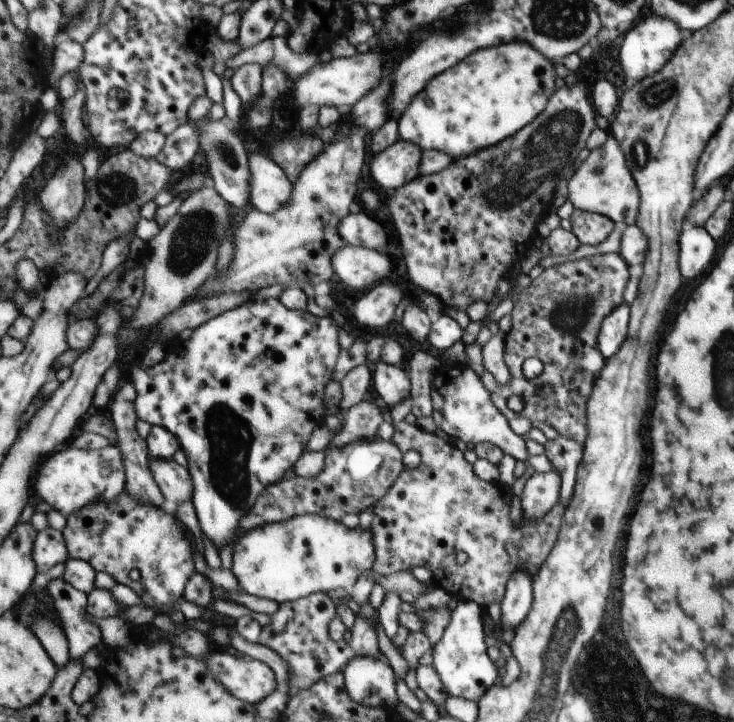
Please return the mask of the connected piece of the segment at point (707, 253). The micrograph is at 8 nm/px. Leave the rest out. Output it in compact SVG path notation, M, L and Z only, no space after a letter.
M686 224L681 236L681 271L688 280L704 274L716 256L716 241L704 227Z

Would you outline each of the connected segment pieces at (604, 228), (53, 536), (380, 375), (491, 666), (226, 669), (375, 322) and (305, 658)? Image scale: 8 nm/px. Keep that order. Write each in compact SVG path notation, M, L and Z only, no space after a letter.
M574 209L569 218L572 232L578 237L581 244L600 244L610 236L615 222L606 215L590 211Z
M54 527L43 530L36 541L35 557L40 573L68 562L71 559L71 552L65 532Z
M376 362L372 372L374 390L390 408L411 396L411 380L408 373L398 367Z
M461 600L451 612L451 619L442 638L432 646L433 664L441 677L447 693L455 697L464 697L474 702L492 688L494 678L498 678L496 664L486 654L484 642L485 628L482 628L482 608L477 602Z
M216 649L208 662L218 682L244 702L255 705L276 690L275 672L258 659Z
M380 282L373 290L364 294L354 306L353 318L371 332L380 333L380 328L388 327L394 318L396 306L400 302L402 290L392 282Z
M317 592L308 596L280 603L274 614L271 614L270 622L261 627L261 637L259 643L273 650L288 665L289 695L296 696L302 690L313 687L321 678L333 675L343 669L343 666L355 656L372 655L376 658L380 654L377 639L377 626L379 625L379 614L377 608L369 601L359 606L359 611L355 614L351 630L351 639L346 642L335 641L328 632L328 621L336 616L336 603L325 593Z

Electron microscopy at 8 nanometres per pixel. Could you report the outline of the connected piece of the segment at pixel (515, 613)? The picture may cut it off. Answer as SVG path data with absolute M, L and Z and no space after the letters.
M518 569L509 580L506 596L501 602L501 626L504 632L514 630L530 612L533 601L534 576Z

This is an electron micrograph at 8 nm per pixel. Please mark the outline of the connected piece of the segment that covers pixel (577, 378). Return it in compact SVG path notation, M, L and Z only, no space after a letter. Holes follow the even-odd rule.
M620 253L596 254L594 256L588 256L578 260L576 259L567 261L561 264L554 265L553 267L545 268L543 272L536 279L534 279L528 287L522 290L522 292L519 294L518 299L515 301L514 308L510 314L513 322L512 328L509 330L509 333L505 335L505 349L503 357L511 376L510 380L505 385L500 384L494 378L494 376L492 376L492 374L490 374L488 370L484 368L483 348L477 343L473 343L472 345L468 346L466 345L467 362L465 363L465 366L472 368L472 370L474 370L474 372L476 372L478 376L480 376L482 382L484 383L484 386L491 394L494 406L496 406L496 408L498 408L498 410L500 410L500 412L508 420L510 420L511 418L522 417L527 418L531 422L544 422L544 424L548 424L548 426L554 427L558 431L559 436L574 440L574 442L577 442L577 444L583 448L587 437L587 402L590 393L592 392L594 381L598 378L602 367L605 365L606 359L598 348L597 336L599 333L601 322L603 322L606 315L610 314L610 312L612 312L615 307L623 302L622 293L624 292L624 288L630 276L630 274L628 273L628 267L629 264L622 258L622 256L620 256ZM532 357L536 357L538 358L538 360L541 360L543 362L543 371L537 377L528 379L522 373L522 363L524 362L524 360L526 360L526 358ZM547 385L551 387L552 392L548 396L541 395L541 387L546 387ZM510 396L520 396L520 398L522 398L524 405L522 411L520 411L519 413L515 413L509 407L507 407L506 403L508 402L508 398L510 398Z

